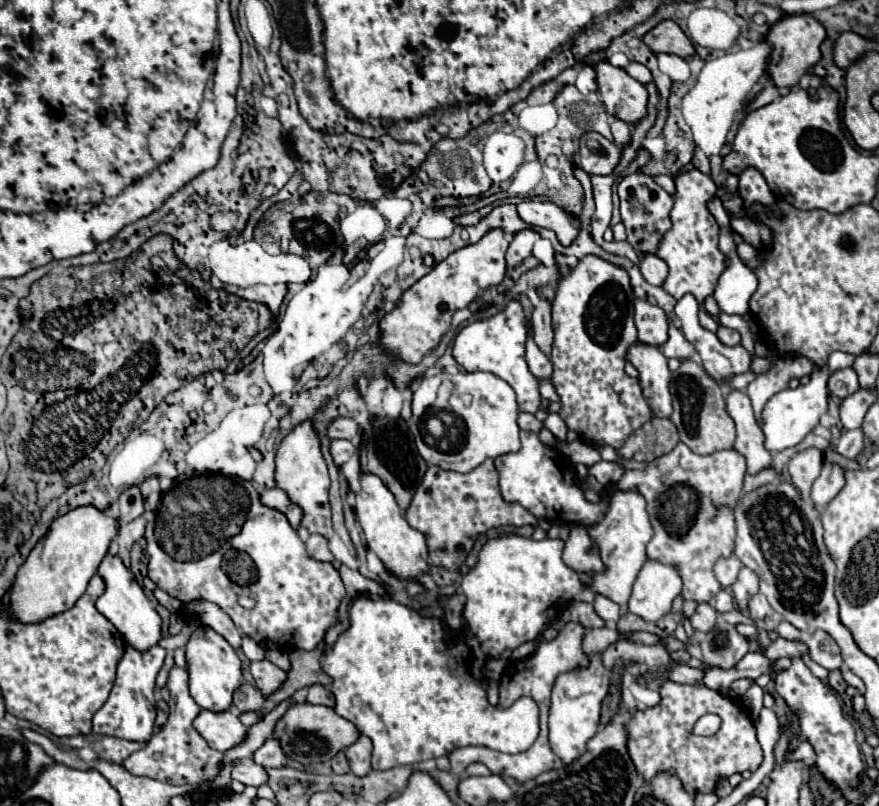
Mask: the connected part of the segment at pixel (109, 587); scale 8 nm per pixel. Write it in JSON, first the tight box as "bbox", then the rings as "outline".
{"bbox":[96,554,162,650],"outline":[[[106,554],[102,564],[98,566],[98,574],[106,582],[106,592],[96,602],[98,612],[102,616],[106,616],[118,628],[118,632],[126,638],[126,642],[132,648],[150,650],[152,646],[156,646],[160,642],[160,638],[162,638],[162,620],[160,620],[158,612],[154,610],[154,606],[150,604],[150,600],[146,598],[144,590],[134,580],[132,572],[122,564],[122,560],[118,556]]]}

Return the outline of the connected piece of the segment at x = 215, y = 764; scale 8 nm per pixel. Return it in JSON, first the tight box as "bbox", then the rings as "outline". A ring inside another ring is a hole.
{"bbox":[122,666,224,786],"outline":[[[174,666],[170,670],[168,678],[168,690],[170,690],[170,716],[164,724],[162,732],[154,734],[152,740],[138,752],[134,752],[122,766],[132,772],[134,776],[148,776],[160,782],[170,782],[172,786],[180,784],[204,784],[214,780],[222,770],[224,754],[218,750],[212,750],[208,742],[194,730],[192,722],[200,714],[200,706],[192,700],[188,692],[188,672],[186,668]]]}

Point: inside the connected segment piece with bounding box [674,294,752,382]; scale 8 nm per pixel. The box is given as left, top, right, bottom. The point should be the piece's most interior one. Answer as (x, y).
(721, 362)

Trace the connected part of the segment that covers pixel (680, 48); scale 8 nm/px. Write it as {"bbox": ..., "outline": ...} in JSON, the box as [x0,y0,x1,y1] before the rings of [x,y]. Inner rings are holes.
{"bbox":[644,20,694,58],"outline":[[[662,20],[656,28],[652,28],[646,36],[644,42],[650,50],[656,54],[676,54],[680,58],[688,58],[694,54],[694,46],[688,40],[688,36],[680,30],[680,26],[672,20]]]}

